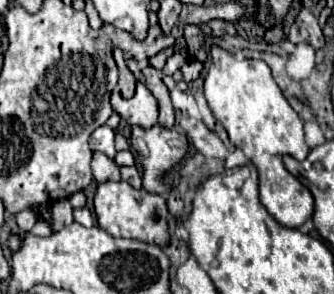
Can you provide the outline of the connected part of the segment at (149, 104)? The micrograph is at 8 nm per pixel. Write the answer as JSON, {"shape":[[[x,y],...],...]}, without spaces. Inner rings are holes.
{"shape":[[[137,82],[135,96],[133,98],[121,98],[119,90],[115,88],[111,92],[111,106],[113,110],[125,118],[131,126],[141,126],[141,128],[151,128],[157,124],[157,100],[153,94],[149,94],[149,88],[141,82]]]}

